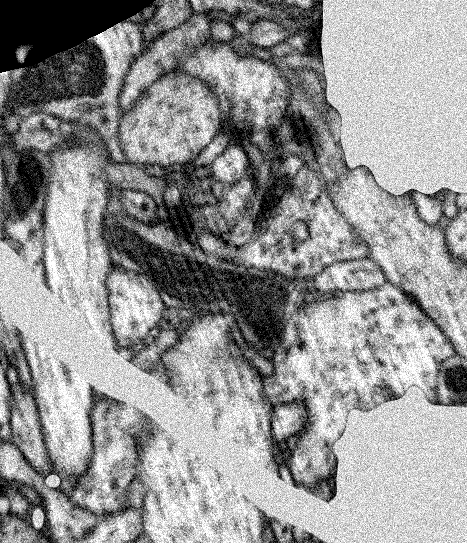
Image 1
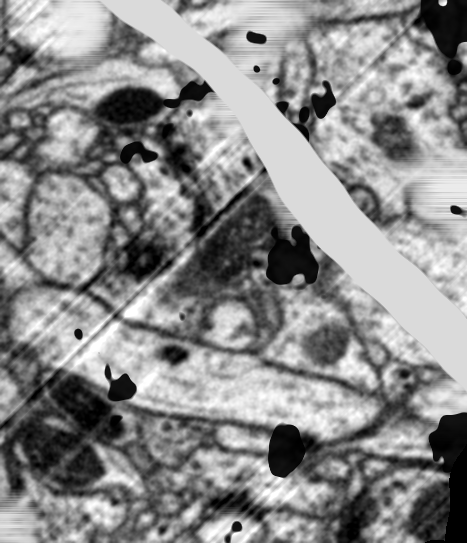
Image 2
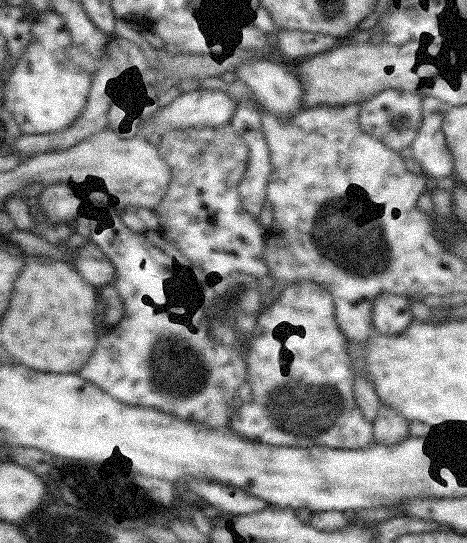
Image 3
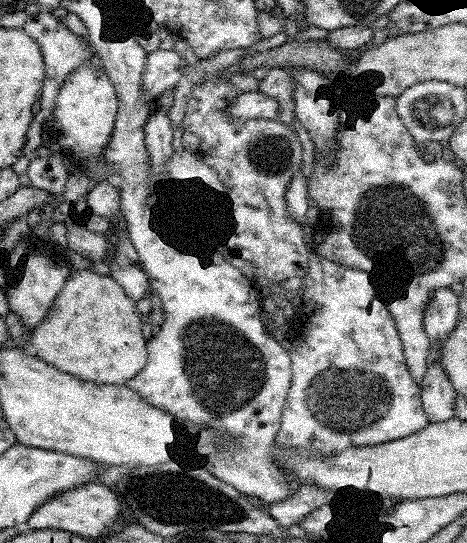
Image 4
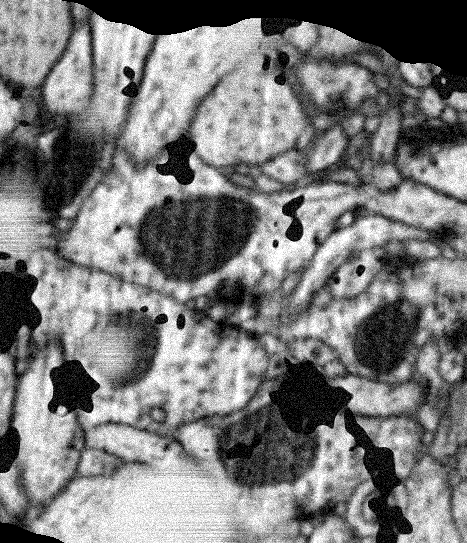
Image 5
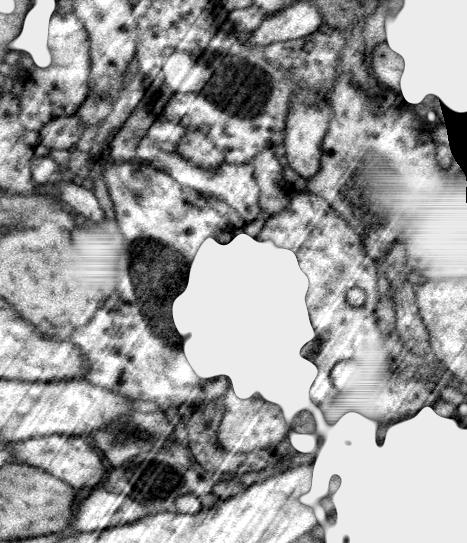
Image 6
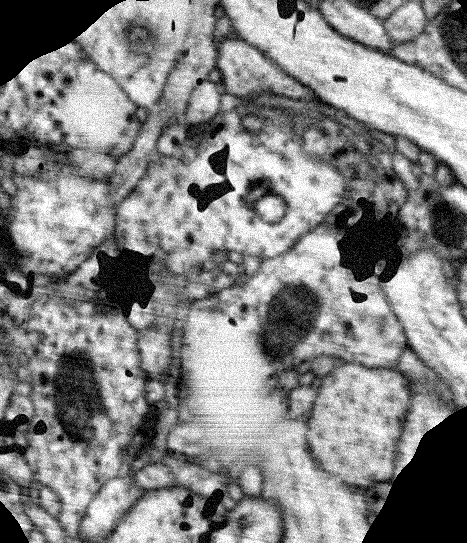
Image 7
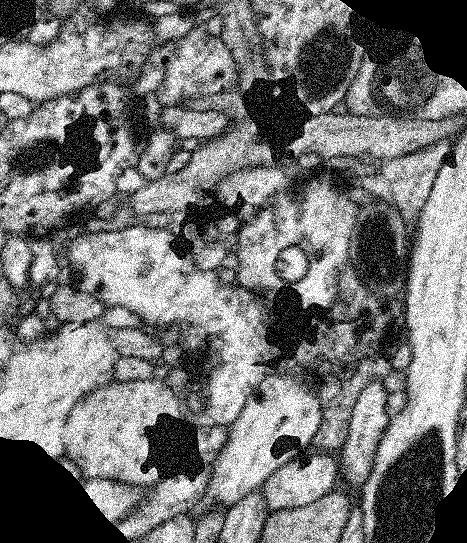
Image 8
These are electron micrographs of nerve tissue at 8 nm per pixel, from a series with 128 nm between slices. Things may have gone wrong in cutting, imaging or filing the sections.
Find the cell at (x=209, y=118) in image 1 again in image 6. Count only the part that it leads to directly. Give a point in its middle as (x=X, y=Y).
(x=38, y=272)

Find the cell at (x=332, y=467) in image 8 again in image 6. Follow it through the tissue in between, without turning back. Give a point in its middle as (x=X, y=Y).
(x=70, y=458)

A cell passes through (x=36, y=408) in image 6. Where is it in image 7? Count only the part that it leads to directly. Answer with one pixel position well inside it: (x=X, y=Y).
(x=425, y=301)

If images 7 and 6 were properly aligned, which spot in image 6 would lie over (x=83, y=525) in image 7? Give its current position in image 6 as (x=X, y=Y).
(x=114, y=5)

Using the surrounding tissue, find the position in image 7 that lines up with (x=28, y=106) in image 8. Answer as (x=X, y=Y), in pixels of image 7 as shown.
(x=27, y=394)

